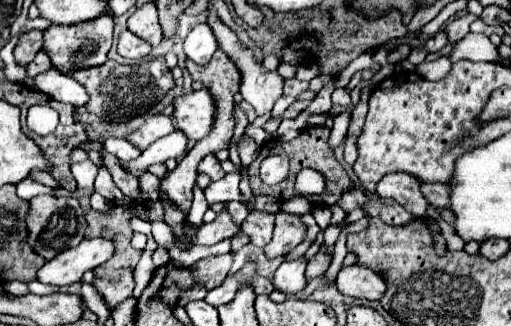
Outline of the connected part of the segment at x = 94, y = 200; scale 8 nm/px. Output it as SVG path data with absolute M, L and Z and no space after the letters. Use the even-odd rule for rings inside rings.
M93 193L93 195L91 195L91 207L93 207L95 211L107 213L107 211L111 211L111 209L113 209L113 203L111 203L111 201L107 201L105 197L101 197L99 193Z

